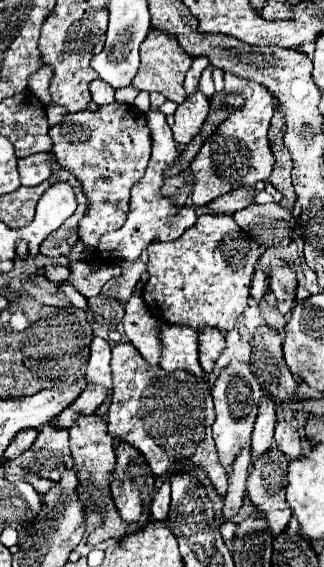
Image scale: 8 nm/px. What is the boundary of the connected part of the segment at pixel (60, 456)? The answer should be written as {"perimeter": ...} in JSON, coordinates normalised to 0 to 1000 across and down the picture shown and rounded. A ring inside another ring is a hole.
{"perimeter":[[[157,743],[120,753],[120,771],[108,781],[59,806],[65,827],[157,845],[188,848],[188,834],[207,827],[219,810],[213,795],[213,760],[157,753]]]}

